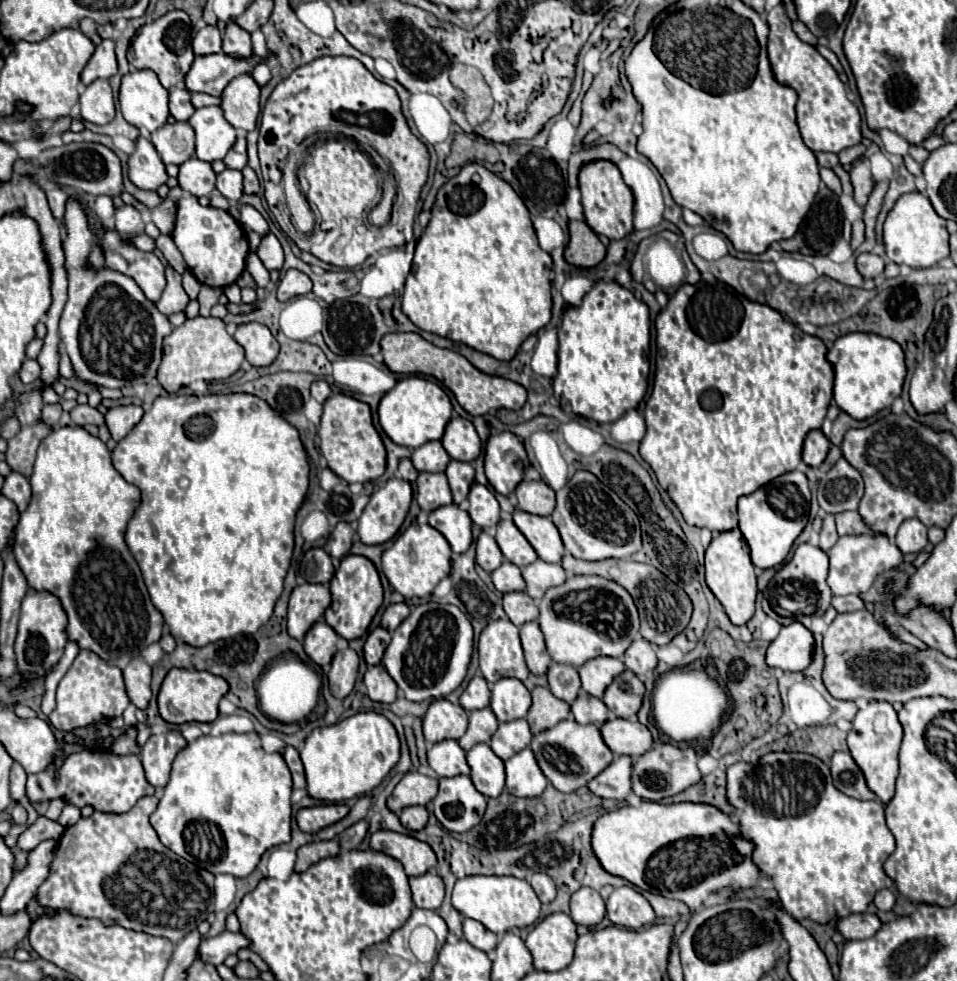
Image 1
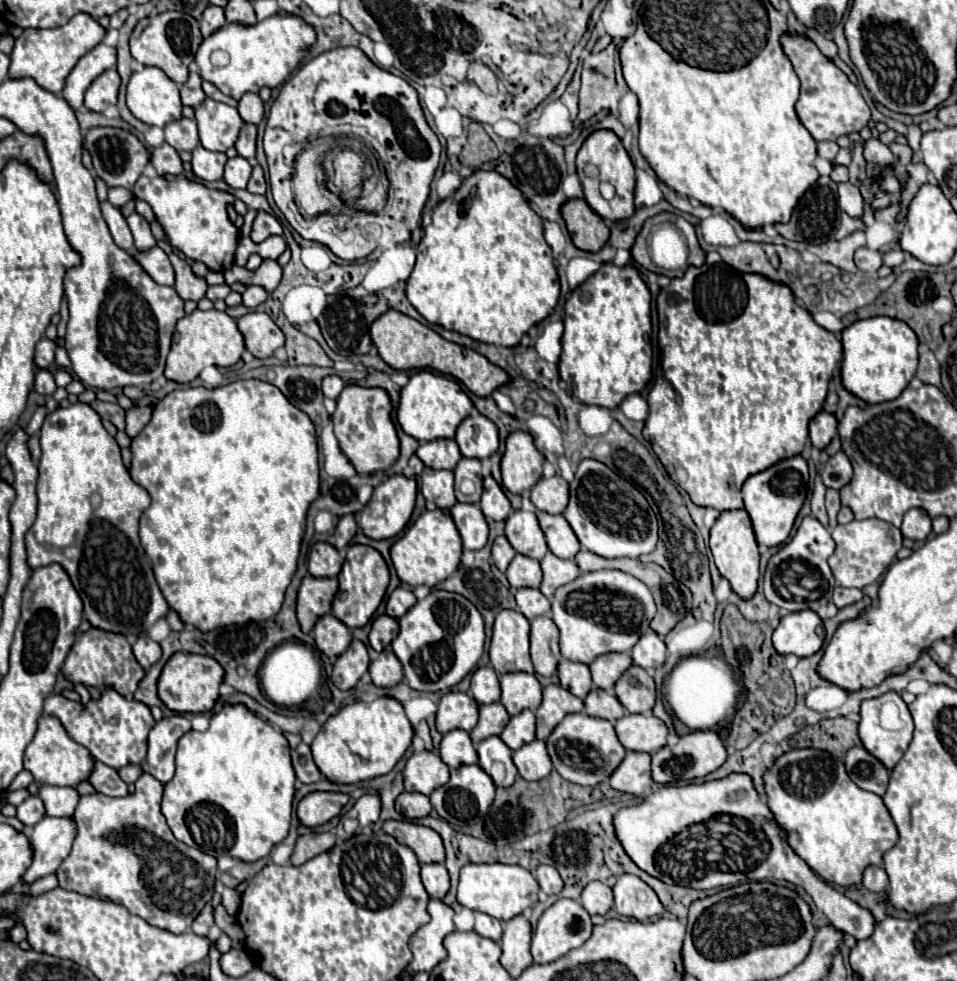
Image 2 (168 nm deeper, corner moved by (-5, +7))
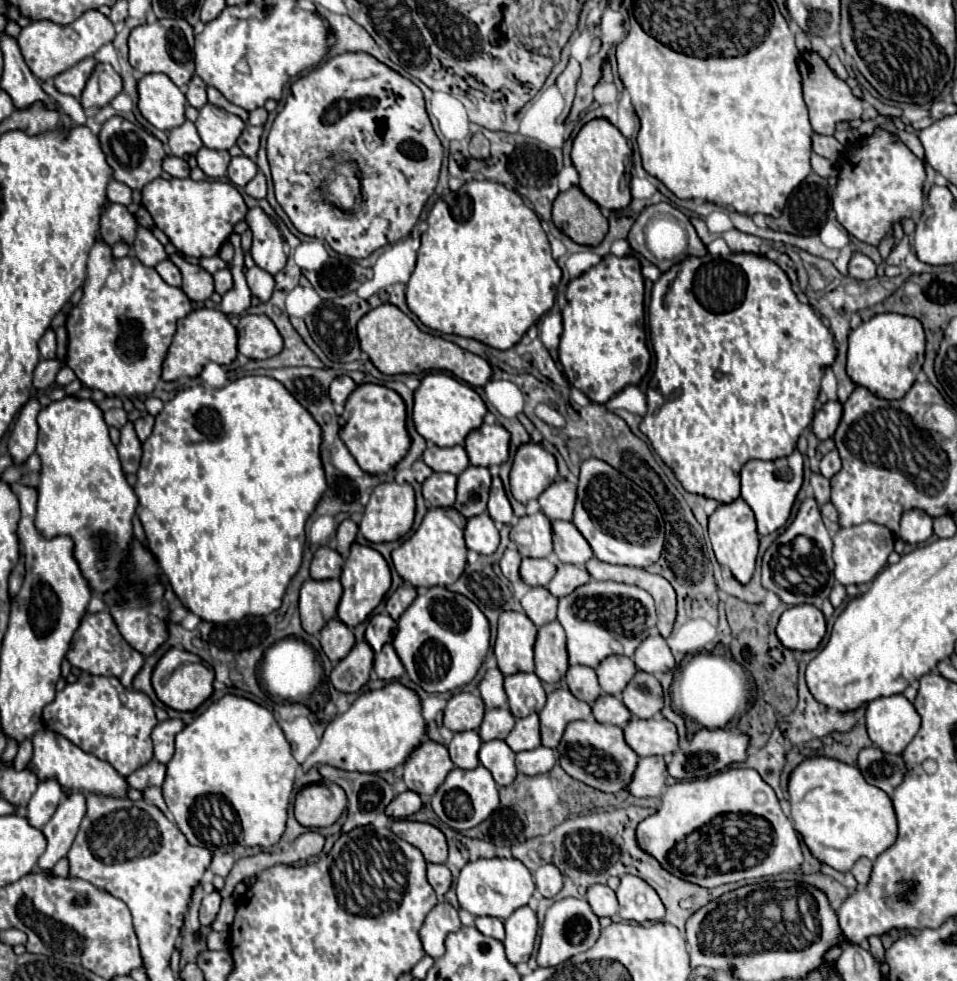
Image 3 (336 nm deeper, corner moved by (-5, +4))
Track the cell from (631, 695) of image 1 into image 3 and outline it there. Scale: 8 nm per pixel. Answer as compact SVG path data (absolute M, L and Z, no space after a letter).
M637 672L623 690L623 704L637 718L653 718L663 708L663 688L653 674Z

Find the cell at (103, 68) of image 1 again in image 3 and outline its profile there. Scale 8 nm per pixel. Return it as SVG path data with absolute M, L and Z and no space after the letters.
M85 58L81 62L77 62L75 66L71 66L69 70L61 72L55 76L55 88L63 94L71 94L75 98L81 96L83 88L85 88L85 82L89 78L89 74L93 72L95 68L95 60L93 58Z

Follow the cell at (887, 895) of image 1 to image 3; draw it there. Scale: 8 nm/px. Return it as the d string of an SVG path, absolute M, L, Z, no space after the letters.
M859 858L853 868L851 868L851 874L855 876L855 880L859 882L859 886L865 886L869 882L869 876L871 876L871 868L873 868L873 862L869 858Z

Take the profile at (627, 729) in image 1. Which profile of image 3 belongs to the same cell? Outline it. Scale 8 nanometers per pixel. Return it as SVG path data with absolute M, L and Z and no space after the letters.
M631 718L629 724L623 728L627 744L643 758L643 756L667 756L677 750L679 736L673 722L659 718Z

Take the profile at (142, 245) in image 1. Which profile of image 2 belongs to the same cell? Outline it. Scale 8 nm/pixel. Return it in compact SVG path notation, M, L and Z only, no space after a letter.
M103 201L101 203L101 211L103 211L103 217L111 229L111 235L115 239L115 243L125 249L125 251L133 251L133 237L131 237L131 229L125 221L125 217L121 215L121 211L109 203L109 201Z

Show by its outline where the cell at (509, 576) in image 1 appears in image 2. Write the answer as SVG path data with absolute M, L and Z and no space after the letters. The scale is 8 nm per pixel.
M515 555L511 565L505 571L509 585L513 589L519 587L539 587L541 583L541 567L537 559L525 557L525 555Z

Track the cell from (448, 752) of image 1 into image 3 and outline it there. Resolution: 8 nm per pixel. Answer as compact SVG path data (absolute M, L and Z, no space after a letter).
M475 730L457 732L447 748L449 748L451 760L455 762L455 766L459 766L463 770L471 770L471 768L479 766L477 752L481 748L481 738L479 738L479 734Z

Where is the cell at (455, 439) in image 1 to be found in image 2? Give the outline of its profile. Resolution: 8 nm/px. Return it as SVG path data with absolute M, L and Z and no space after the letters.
M473 413L461 421L455 441L463 457L483 459L499 449L499 433L495 423L479 413Z

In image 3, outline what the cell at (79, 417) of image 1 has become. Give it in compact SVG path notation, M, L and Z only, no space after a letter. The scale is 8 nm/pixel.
M117 408L117 410L107 410L105 412L105 422L109 426L115 426L115 428L123 428L125 422L127 422L127 412L123 408Z

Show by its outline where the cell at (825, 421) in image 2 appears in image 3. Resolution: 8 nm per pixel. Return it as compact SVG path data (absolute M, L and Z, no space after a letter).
M829 400L825 402L817 412L815 412L815 418L813 418L813 432L819 440L827 440L835 434L837 430L837 424L841 420L841 402L839 400Z

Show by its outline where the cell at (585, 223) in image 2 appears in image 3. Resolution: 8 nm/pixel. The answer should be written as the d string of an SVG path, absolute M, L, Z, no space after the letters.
M579 186L559 192L553 204L553 222L573 242L597 246L607 234L607 218Z

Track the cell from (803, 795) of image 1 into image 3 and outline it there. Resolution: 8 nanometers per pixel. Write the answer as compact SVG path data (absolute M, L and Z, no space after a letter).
M823 756L809 758L793 770L789 778L789 796L791 796L791 820L795 830L803 834L805 844L821 862L841 872L847 872L861 856L875 860L897 838L897 818L891 798L881 788L867 784L867 780L863 780L863 774L859 772L857 766L849 766L839 760L823 758Z

